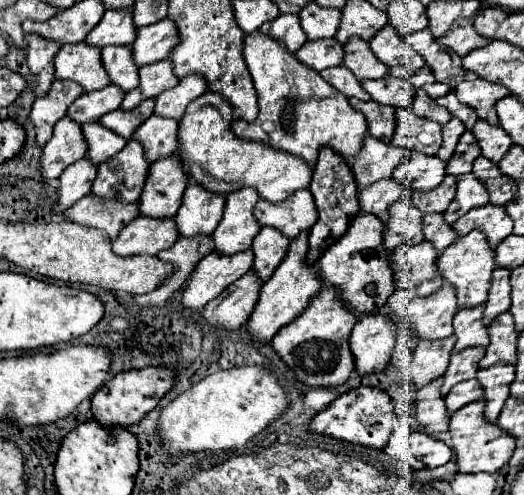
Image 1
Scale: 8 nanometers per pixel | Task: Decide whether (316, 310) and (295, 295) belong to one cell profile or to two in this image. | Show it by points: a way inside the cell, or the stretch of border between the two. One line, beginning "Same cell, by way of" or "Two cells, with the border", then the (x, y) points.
Two cells, with the border (270, 344), (271, 339), (279, 332), (279, 329), (291, 323), (293, 319), (296, 319), (307, 308), (309, 301), (318, 294), (322, 287)

